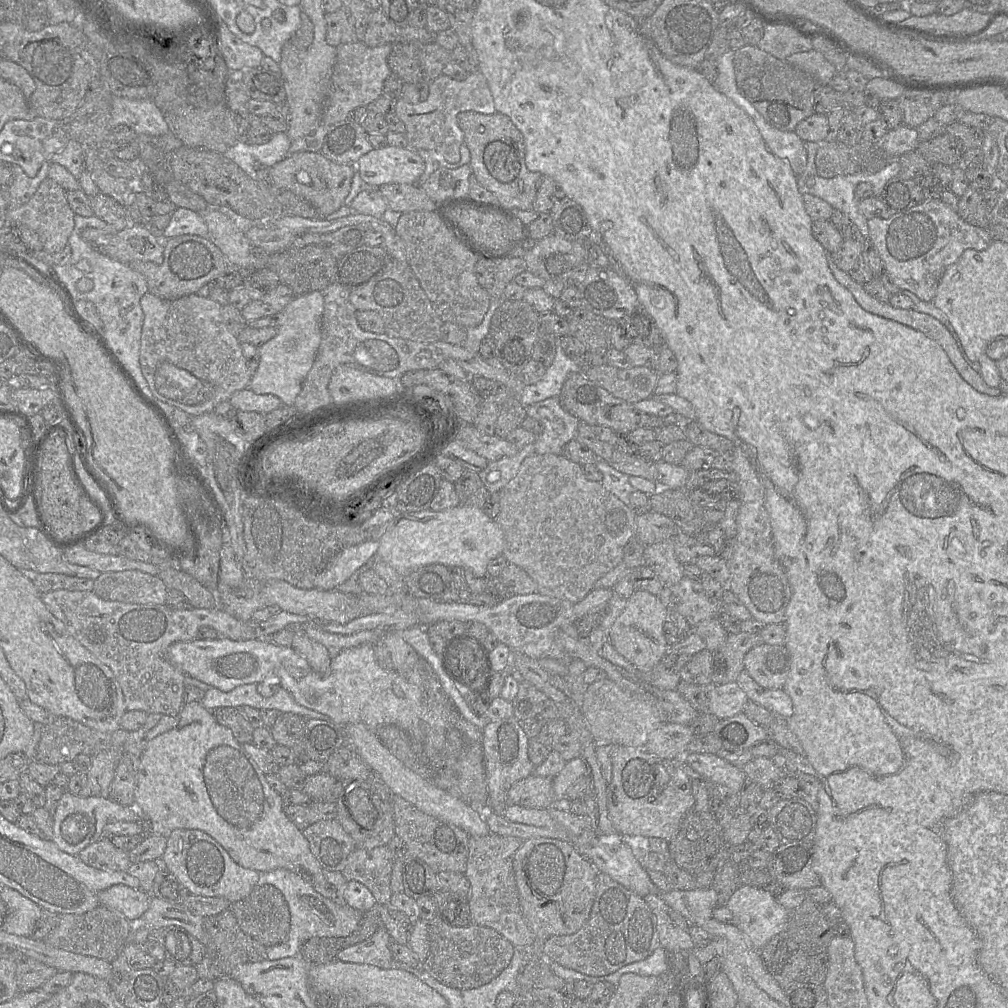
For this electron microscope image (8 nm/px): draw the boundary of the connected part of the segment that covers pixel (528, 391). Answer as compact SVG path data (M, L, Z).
M558 340L552 365L539 382L522 388L520 402L528 407L548 398L559 397L564 382L574 372L580 372L580 364L564 353Z

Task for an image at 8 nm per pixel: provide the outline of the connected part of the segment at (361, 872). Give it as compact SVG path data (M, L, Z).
M387 846L370 850L355 848L349 854L342 874L347 881L357 881L365 885L377 904L390 905L390 880L395 859Z

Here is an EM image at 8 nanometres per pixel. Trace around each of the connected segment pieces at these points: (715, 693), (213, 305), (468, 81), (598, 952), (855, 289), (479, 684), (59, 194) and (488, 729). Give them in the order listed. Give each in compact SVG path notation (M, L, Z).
M737 682L708 687L708 711L719 720L742 713L748 701Z
M150 292L142 296L140 304L144 313L140 367L152 394L157 399L183 410L190 416L199 416L213 412L219 403L229 400L235 391L249 387L254 373L247 367L238 338L223 322L220 304L197 293L166 300Z
M470 73L464 80L457 81L449 76L440 75L429 82L427 100L412 104L403 98L395 102L394 112L406 127L405 136L413 150L435 150L449 163L460 161L460 147L464 143L464 134L457 123L460 112L475 111L482 114L496 112L494 100L484 75Z
M598 872L597 894L587 922L572 935L548 938L541 946L541 956L588 976L606 976L648 958L658 947L656 918L645 898Z
M828 253L828 265L829 265L829 268L833 274L833 276L837 280L837 282L839 284L841 284L843 287L845 287L853 295L853 297L855 298L857 303L865 311L870 312L870 313L875 314L875 315L878 315L878 316L881 316L881 317L884 317L886 319L896 321L900 324L903 324L907 327L910 327L914 330L917 330L917 331L923 333L928 338L936 341L943 348L943 350L946 352L951 363L953 364L953 366L955 367L955 369L957 370L957 372L959 373L961 378L967 384L969 384L976 391L978 391L982 394L988 395L988 396L997 397L997 396L1001 395L1000 388L998 388L998 387L993 388L993 387L988 386L985 383L985 381L983 380L980 373L975 371L966 362L964 356L962 355L962 352L960 351L960 349L958 347L956 340L953 338L953 336L951 335L949 330L942 323L940 323L937 319L935 319L934 317L932 317L928 314L924 314L924 313L918 312L918 311L913 310L913 309L899 309L899 308L892 307L889 303L882 303L882 302L877 301L876 299L871 297L869 294L867 294L866 291L864 290L863 286L856 283L851 278L851 276L849 275L848 272L844 272L841 269L839 269L836 266L836 264L833 262L831 257L829 256L829 253Z
M471 638L448 641L443 659L454 678L475 694L484 694L491 681L491 670L481 647Z
M45 178L28 202L17 208L8 206L10 225L23 224L29 227L40 235L44 251L49 254L60 252L68 244L68 238L74 228L75 213L68 204L66 192L54 180Z
M514 718L488 721L483 731L484 766L488 789L488 810L501 814L511 786L534 773L535 766L528 756L529 738Z

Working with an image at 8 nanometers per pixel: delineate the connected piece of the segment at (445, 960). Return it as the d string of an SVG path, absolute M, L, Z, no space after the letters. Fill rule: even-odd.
M439 916L428 924L430 951L420 966L433 979L456 989L479 988L496 978L511 962L516 948L494 929L471 924L452 927Z

